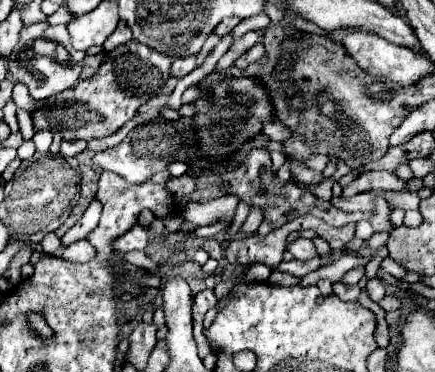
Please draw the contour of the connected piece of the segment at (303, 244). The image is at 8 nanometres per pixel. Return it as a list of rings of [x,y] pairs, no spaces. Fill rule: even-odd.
[[[298,238],[296,242],[292,242],[288,246],[288,252],[294,256],[294,260],[298,262],[310,262],[312,258],[318,256],[316,248],[312,246],[312,240],[306,240],[306,238]]]

